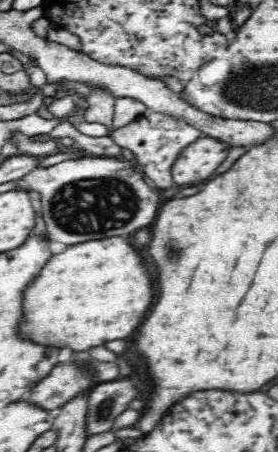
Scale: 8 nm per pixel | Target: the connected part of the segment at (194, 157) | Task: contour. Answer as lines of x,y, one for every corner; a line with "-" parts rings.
202,136
187,145
174,161
171,177
176,188
206,183
216,169
226,161
228,145
217,139

